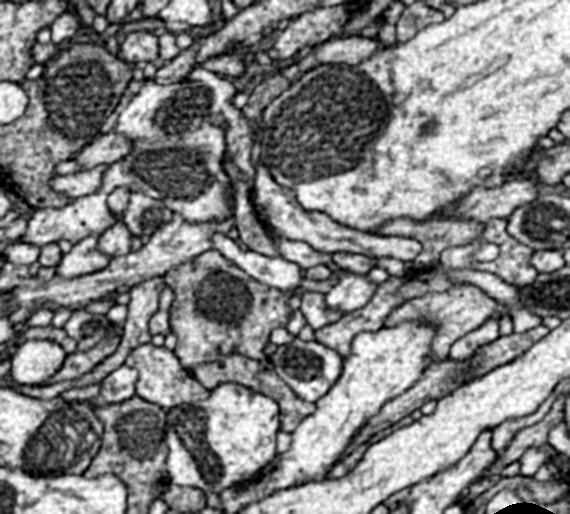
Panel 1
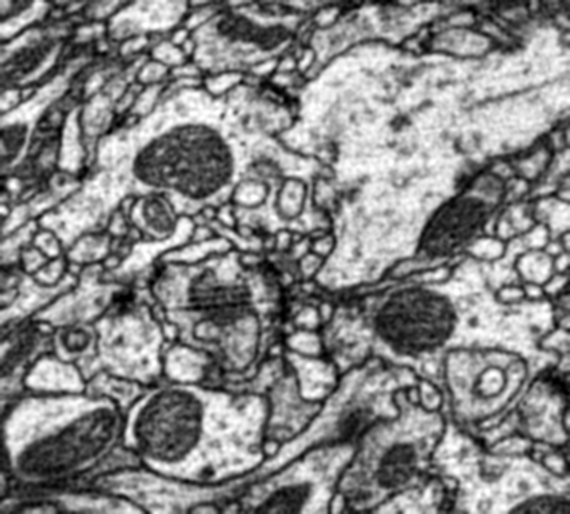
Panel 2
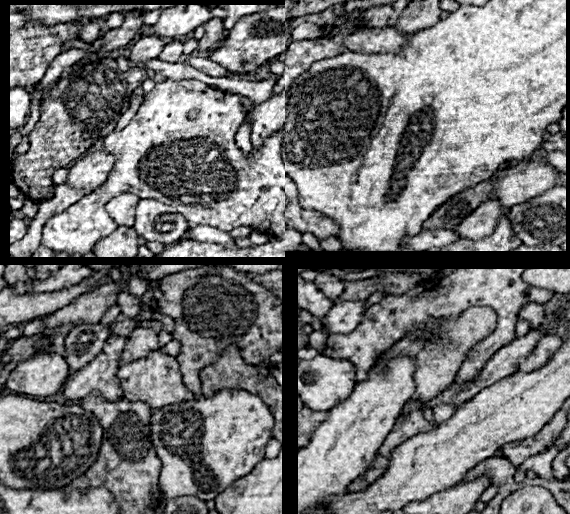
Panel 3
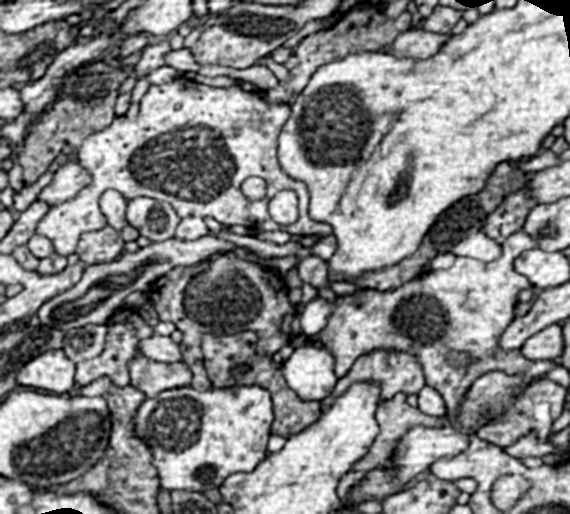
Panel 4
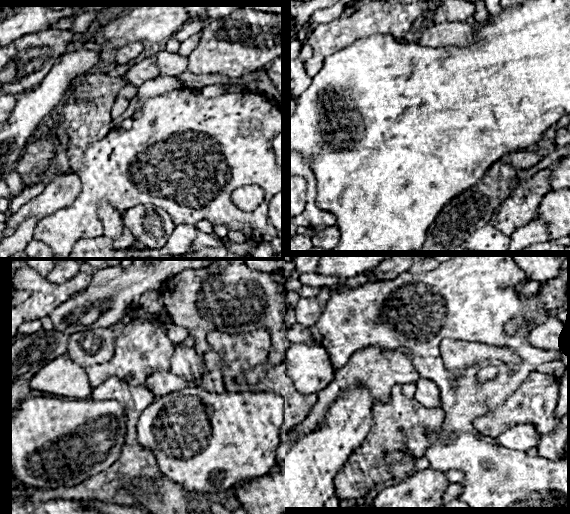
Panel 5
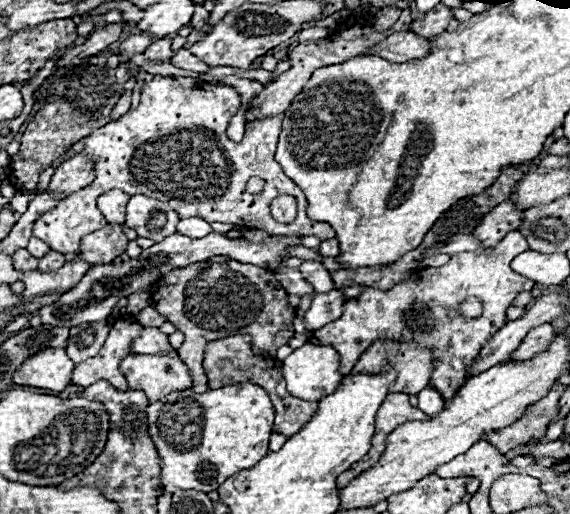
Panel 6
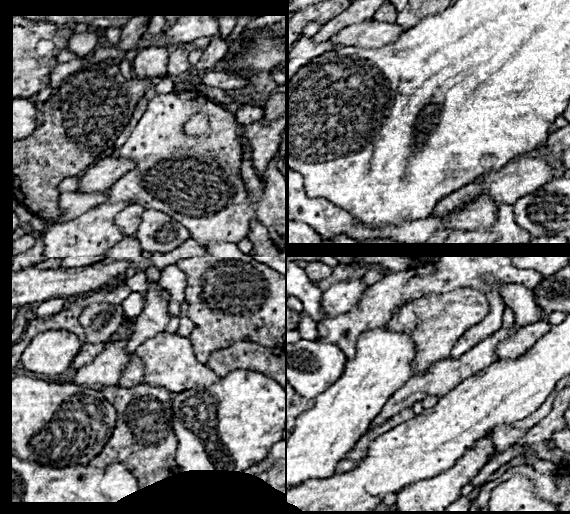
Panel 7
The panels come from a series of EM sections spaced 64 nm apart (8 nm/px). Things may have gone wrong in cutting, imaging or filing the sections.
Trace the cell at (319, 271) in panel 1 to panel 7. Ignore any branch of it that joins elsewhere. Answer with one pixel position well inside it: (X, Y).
(318, 271)

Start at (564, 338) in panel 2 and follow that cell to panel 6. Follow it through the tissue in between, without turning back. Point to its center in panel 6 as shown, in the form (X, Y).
(539, 338)

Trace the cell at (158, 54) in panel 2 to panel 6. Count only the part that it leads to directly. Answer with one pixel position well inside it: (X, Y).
(184, 59)

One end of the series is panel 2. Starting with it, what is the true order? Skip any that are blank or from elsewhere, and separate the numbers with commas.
2, 5, 4, 6, 3, 7, 1

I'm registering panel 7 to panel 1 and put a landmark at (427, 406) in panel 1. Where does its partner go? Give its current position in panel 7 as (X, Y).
(429, 403)

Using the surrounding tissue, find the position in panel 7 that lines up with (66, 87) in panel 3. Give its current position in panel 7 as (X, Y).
(69, 99)

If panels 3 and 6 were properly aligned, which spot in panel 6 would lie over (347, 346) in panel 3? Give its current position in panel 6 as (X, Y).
(334, 334)

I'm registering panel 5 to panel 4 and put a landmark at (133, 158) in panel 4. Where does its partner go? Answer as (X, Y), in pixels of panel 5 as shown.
(129, 165)

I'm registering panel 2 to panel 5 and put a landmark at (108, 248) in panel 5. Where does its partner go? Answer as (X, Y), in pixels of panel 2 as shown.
(112, 241)

